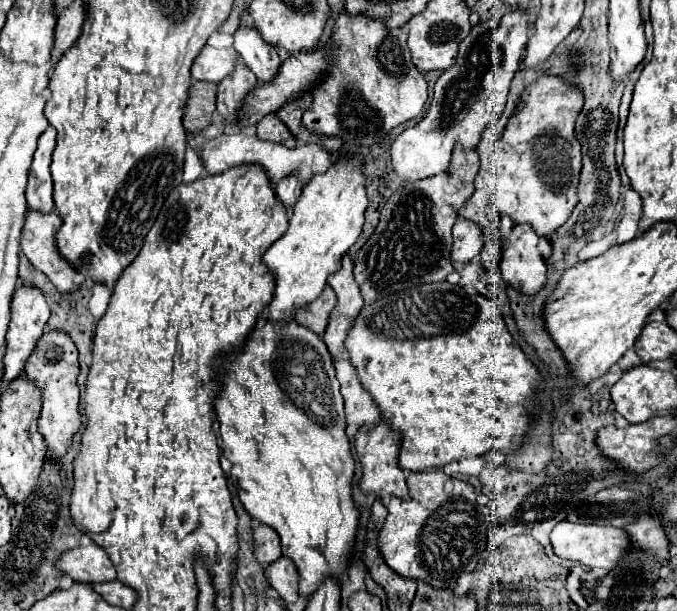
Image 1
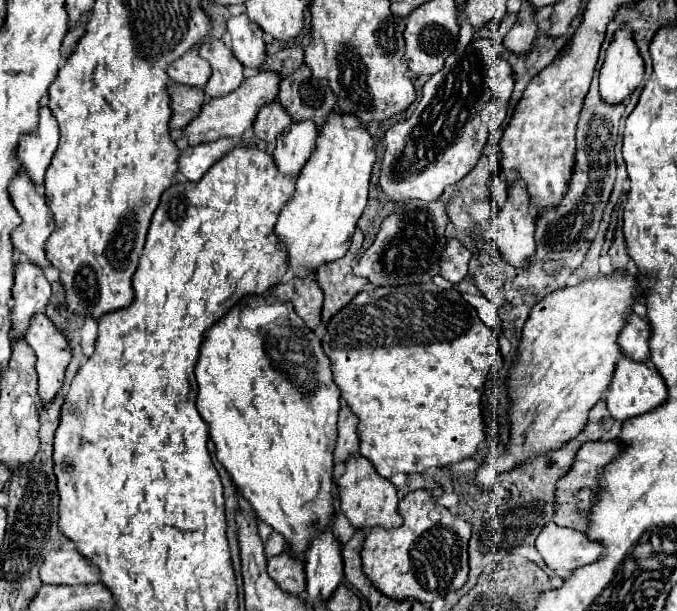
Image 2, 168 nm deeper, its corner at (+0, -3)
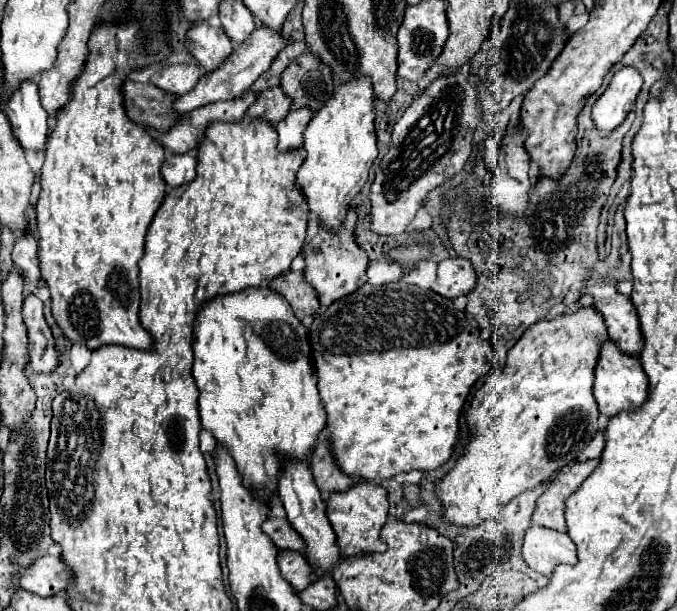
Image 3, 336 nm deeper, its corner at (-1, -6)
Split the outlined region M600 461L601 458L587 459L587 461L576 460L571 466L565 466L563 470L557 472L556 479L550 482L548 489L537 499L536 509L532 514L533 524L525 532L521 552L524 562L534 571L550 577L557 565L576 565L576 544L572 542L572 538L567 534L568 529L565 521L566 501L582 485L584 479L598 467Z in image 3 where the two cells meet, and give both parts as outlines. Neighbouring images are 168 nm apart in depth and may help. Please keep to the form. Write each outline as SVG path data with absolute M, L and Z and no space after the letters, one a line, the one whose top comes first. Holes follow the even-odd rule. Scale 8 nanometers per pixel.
M601 458L576 460L571 466L559 470L556 479L550 482L548 489L537 499L536 509L532 514L533 524L567 533L566 501L582 485L584 479L598 467L600 461Z
M532 524L525 532L521 556L531 569L550 577L557 565L576 565L577 548L567 533Z

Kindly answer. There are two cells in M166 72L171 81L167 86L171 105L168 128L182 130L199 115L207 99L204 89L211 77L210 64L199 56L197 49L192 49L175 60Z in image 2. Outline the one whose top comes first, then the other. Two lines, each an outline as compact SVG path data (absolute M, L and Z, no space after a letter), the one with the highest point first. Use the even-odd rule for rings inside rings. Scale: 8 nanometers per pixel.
M197 49L185 52L167 68L166 72L172 83L192 88L205 89L211 77L210 64L199 56Z
M168 83L168 99L171 105L170 130L182 130L199 115L201 106L207 99L202 88L187 87L184 84Z

